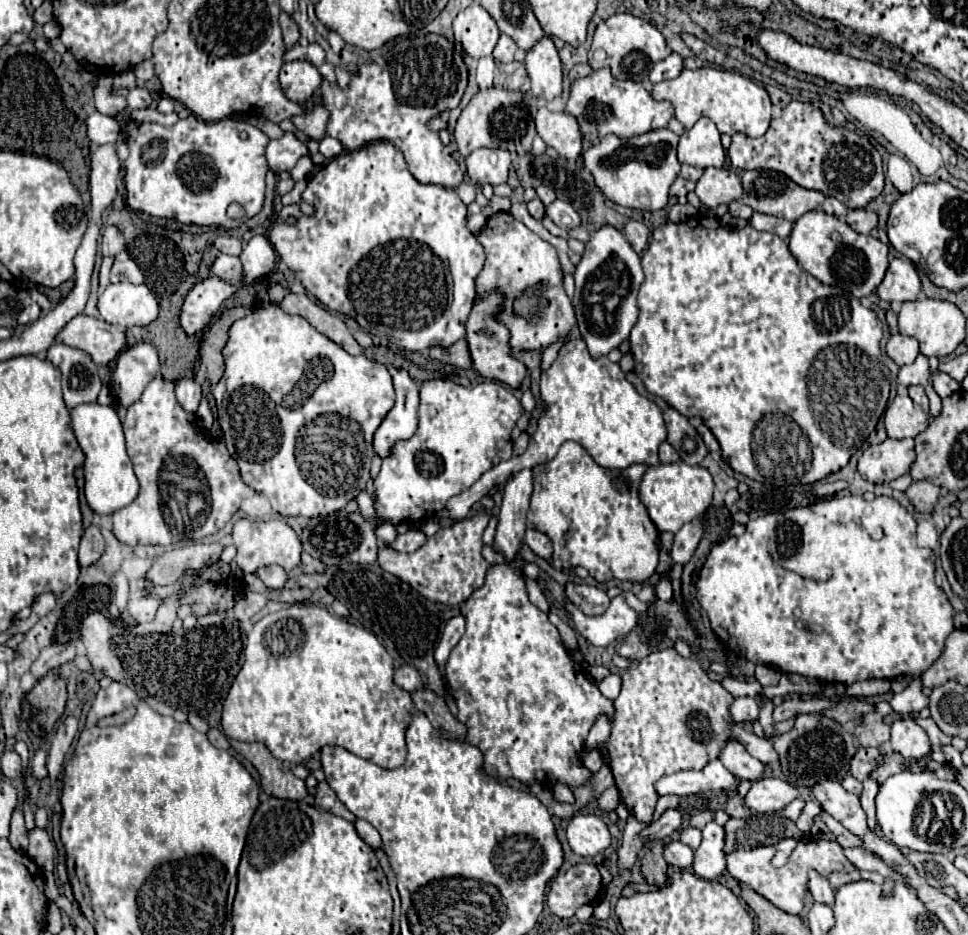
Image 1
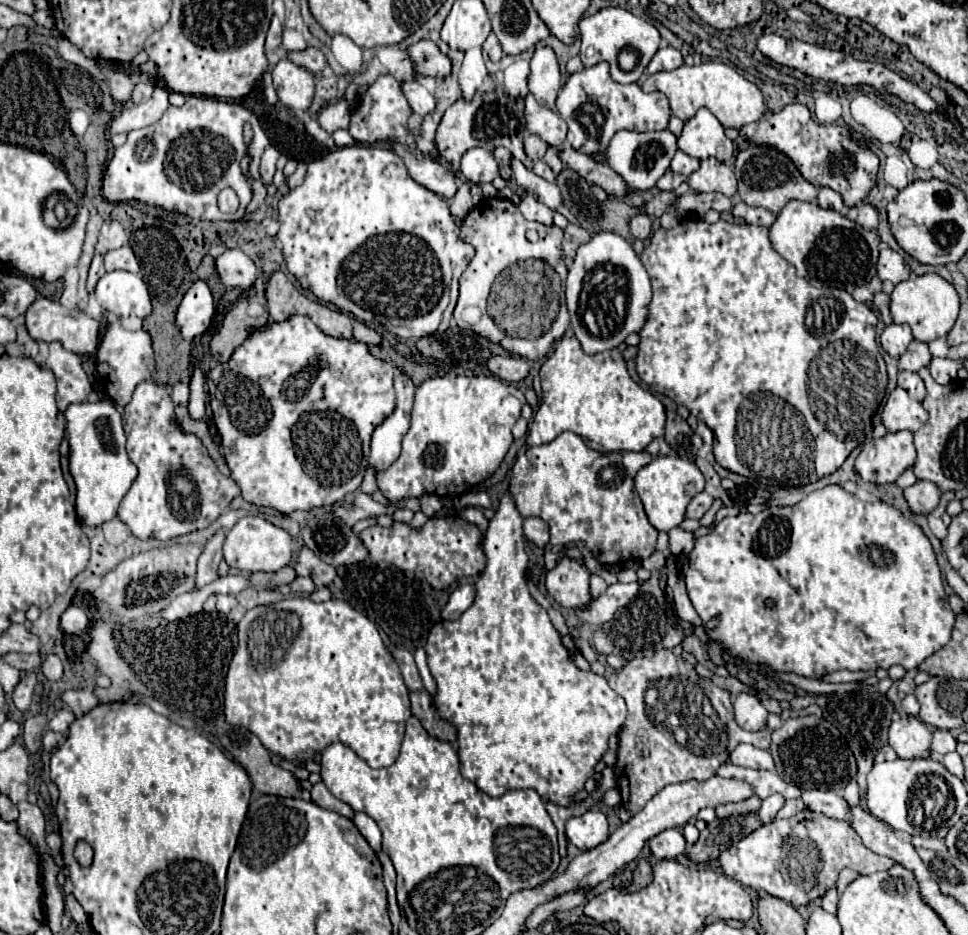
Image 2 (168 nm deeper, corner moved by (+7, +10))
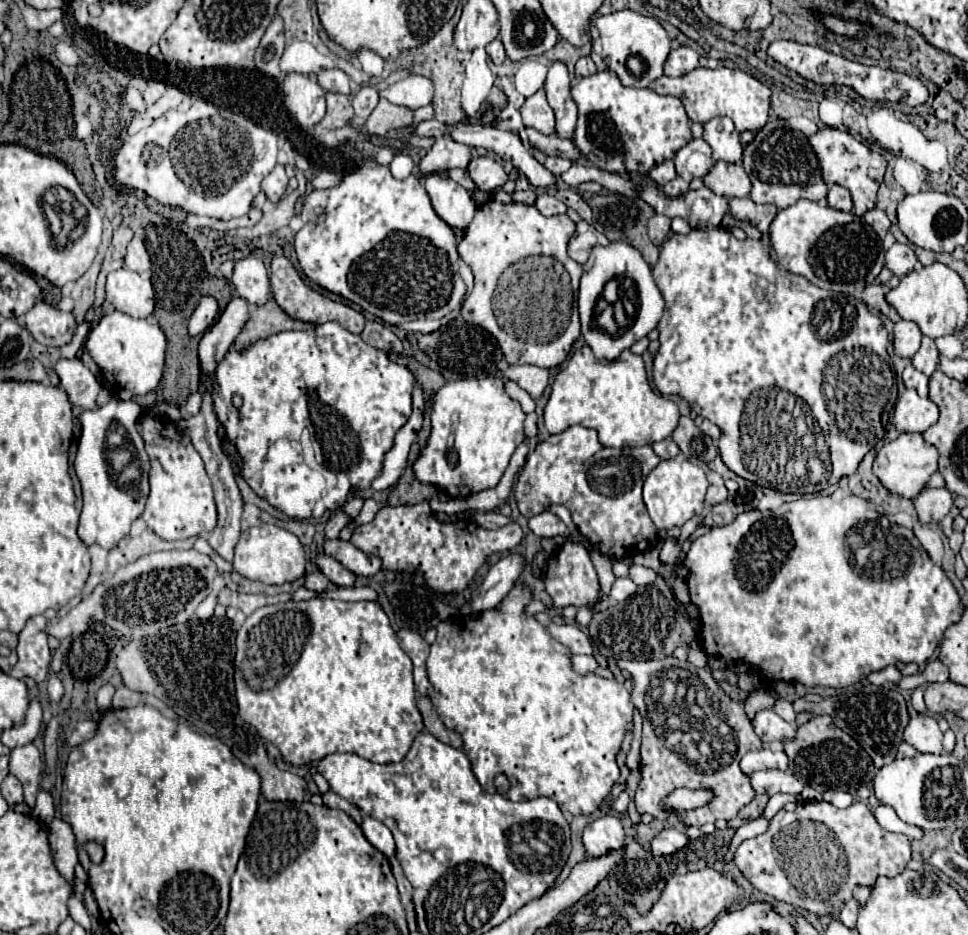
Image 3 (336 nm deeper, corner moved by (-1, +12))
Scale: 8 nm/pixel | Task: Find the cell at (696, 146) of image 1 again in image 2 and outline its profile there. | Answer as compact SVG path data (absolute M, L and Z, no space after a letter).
M700 108L698 114L686 122L678 138L678 148L698 160L714 156L722 162L730 160L734 152L732 140L724 134L724 126L706 108Z

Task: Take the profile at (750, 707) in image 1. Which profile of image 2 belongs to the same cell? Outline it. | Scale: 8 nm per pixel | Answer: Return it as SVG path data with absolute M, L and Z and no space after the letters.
M738 694L734 698L734 712L736 712L736 722L748 730L766 730L766 718L768 710L760 704L760 700L752 694Z

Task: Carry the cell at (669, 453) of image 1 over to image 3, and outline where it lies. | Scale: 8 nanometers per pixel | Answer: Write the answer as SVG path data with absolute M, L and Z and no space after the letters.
M664 438L664 440L656 442L652 448L654 448L654 452L656 452L660 458L672 458L674 454L680 452L678 446L672 442L672 438Z

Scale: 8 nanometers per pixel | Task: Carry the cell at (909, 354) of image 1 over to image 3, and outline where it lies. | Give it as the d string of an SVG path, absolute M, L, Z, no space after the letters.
M900 320L894 324L894 354L902 356L902 358L912 358L918 348L920 348L920 340L922 340L922 332L918 328L916 322L906 322Z

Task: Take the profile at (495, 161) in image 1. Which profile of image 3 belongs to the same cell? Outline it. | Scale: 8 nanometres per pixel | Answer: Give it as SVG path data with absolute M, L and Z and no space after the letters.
M488 156L472 158L468 172L470 172L470 178L476 182L478 190L484 190L484 192L494 192L508 180L508 174L504 172L504 168L494 158L488 158Z

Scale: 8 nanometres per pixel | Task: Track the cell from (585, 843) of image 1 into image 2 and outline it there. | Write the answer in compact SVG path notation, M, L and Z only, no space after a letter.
M588 810L584 816L570 818L566 824L566 836L570 844L574 844L578 850L590 850L598 844L606 842L610 836L608 820L598 810Z

